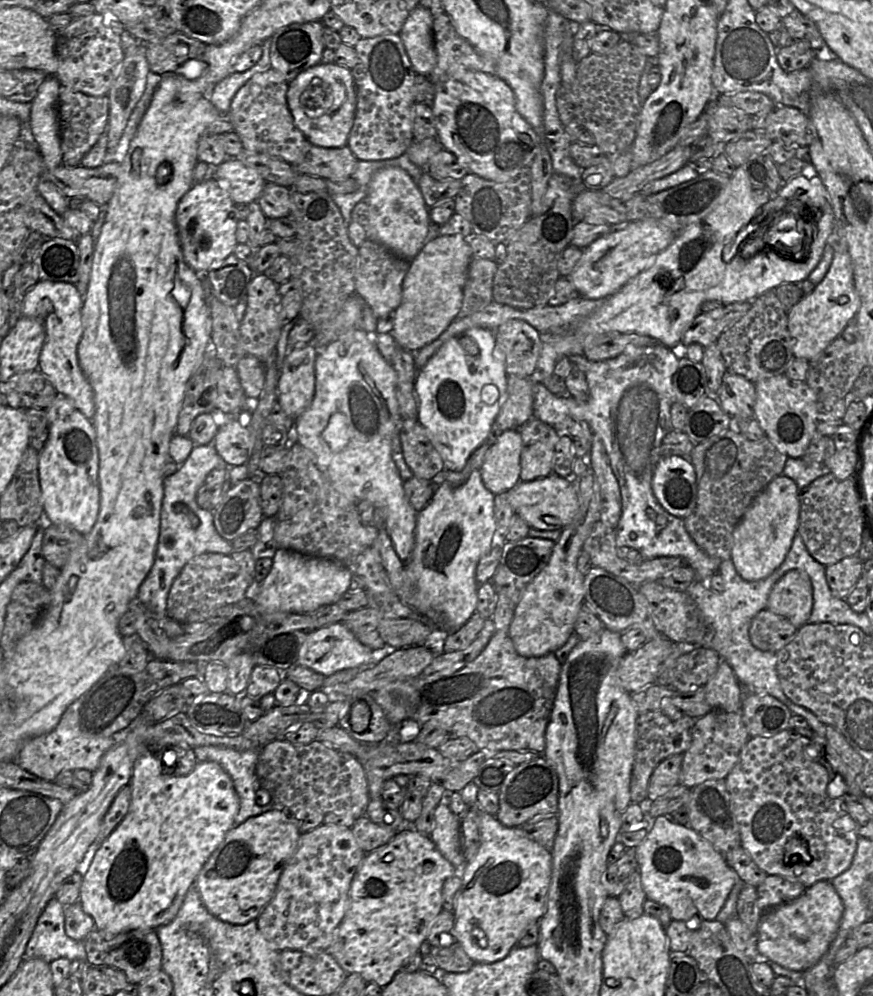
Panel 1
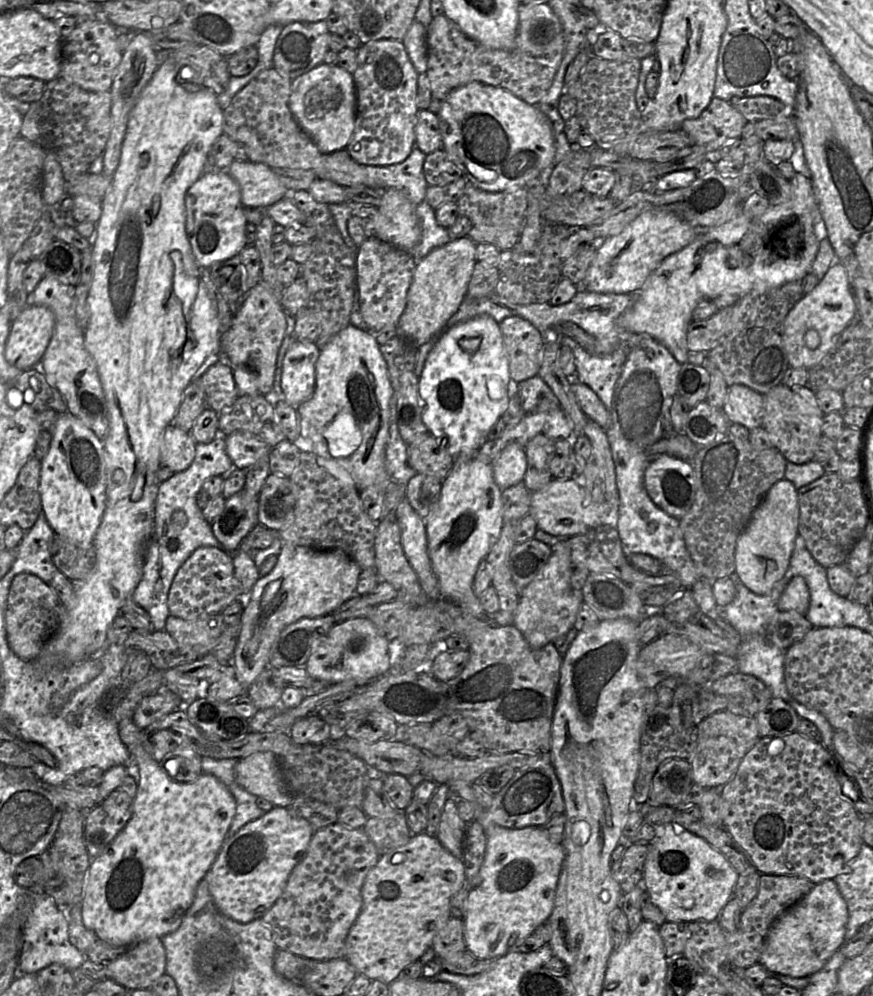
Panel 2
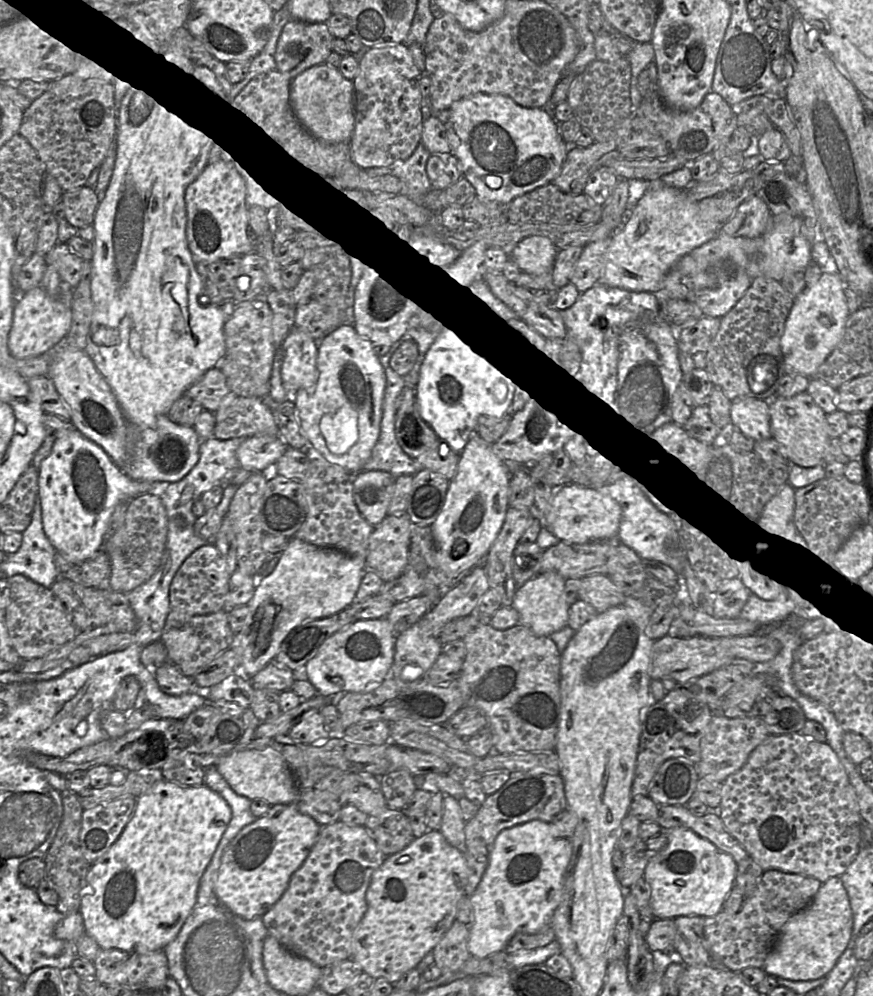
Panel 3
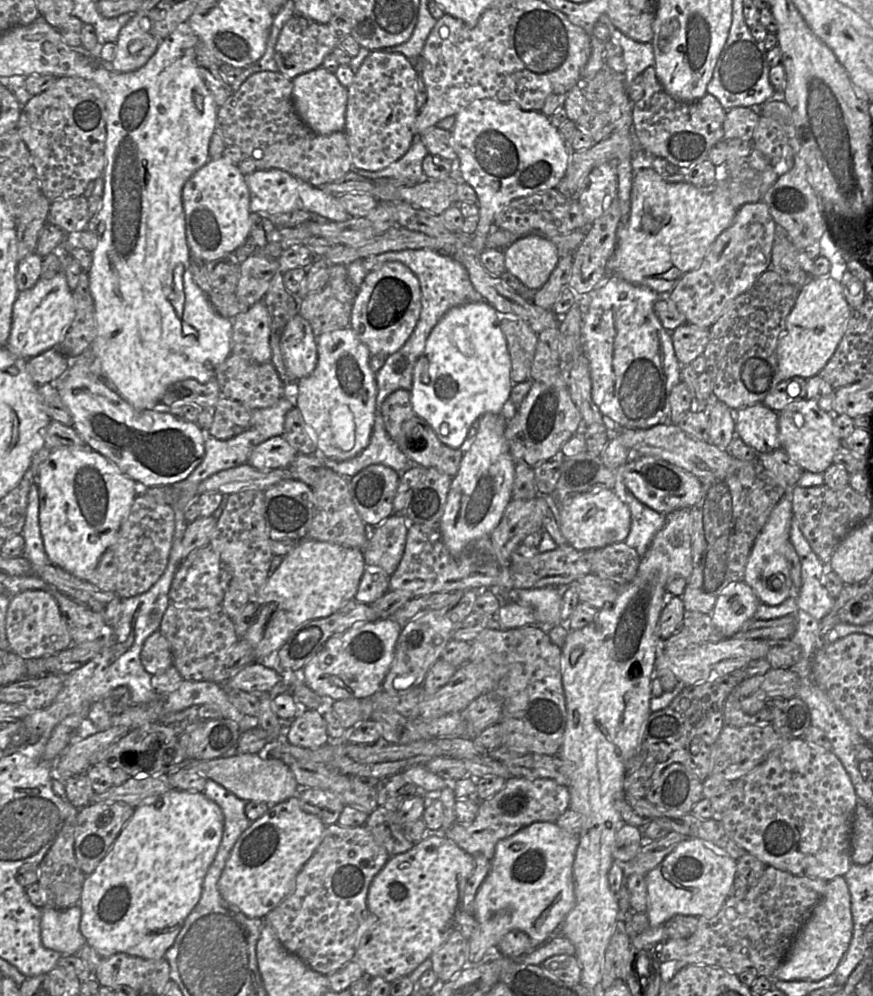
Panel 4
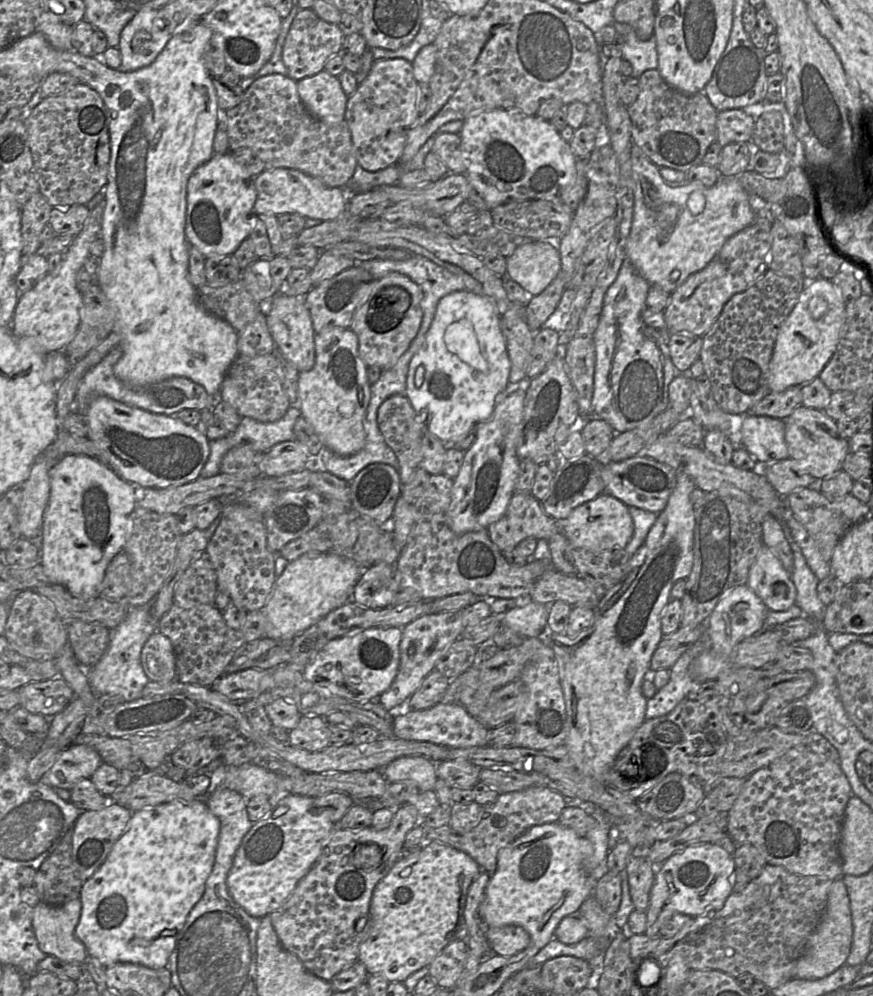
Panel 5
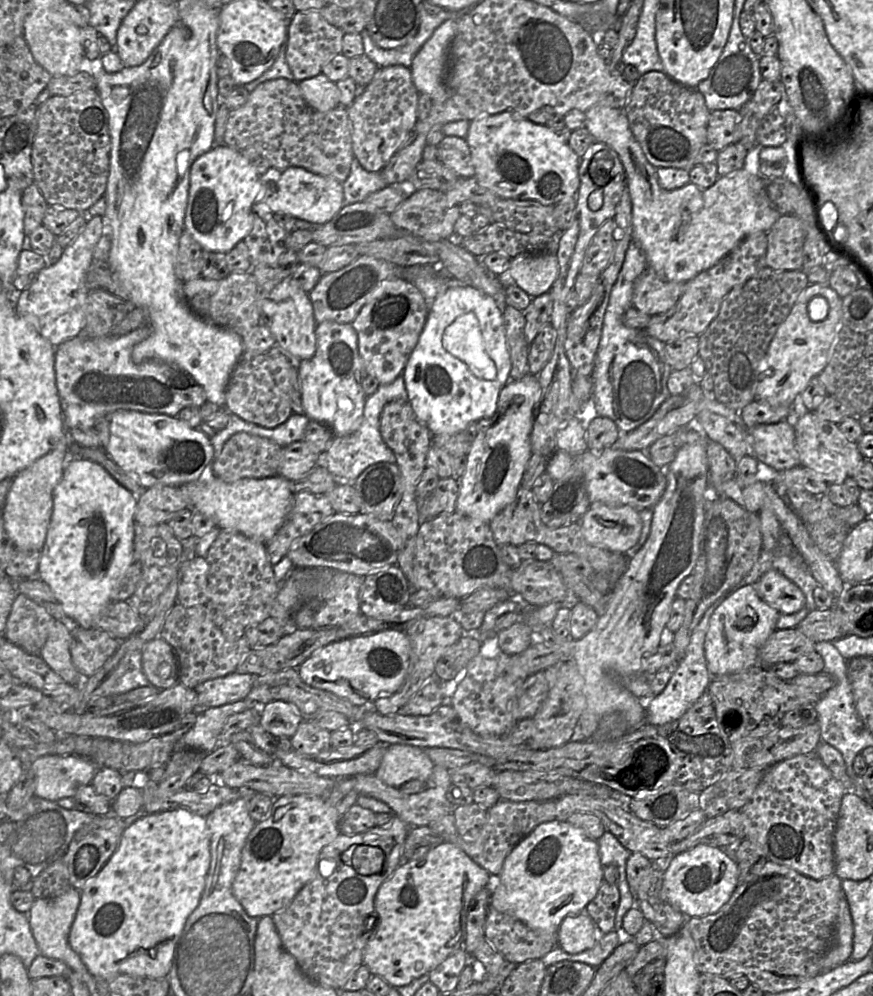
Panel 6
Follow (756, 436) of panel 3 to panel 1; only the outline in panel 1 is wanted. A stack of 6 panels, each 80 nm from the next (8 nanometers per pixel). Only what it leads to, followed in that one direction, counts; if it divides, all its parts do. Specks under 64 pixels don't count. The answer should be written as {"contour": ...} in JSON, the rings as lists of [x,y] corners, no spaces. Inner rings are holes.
{"contour":[[[726,370],[718,390],[718,401],[729,416],[755,419],[755,383],[742,375]]]}

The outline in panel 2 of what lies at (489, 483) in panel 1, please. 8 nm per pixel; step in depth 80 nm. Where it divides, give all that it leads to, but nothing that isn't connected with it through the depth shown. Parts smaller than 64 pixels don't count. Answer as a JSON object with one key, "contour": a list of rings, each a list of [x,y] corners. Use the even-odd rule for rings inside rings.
{"contour":[[[511,442],[493,460],[493,479],[501,490],[523,482],[527,470],[524,448],[517,442]]]}

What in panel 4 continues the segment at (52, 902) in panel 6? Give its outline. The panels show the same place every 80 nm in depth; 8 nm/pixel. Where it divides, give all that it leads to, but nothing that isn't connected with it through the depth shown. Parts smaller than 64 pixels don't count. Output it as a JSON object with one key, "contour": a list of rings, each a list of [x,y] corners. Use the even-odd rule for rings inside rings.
{"contour":[[[80,904],[60,910],[45,906],[41,915],[41,941],[45,948],[61,955],[75,955],[87,944],[80,931],[82,911]]]}

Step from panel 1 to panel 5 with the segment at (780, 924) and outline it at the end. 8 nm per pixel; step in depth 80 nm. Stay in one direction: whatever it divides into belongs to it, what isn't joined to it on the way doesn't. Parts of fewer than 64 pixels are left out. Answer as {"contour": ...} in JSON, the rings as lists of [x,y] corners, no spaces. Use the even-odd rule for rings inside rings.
{"contour":[[[841,878],[833,881],[828,895],[825,912],[811,934],[806,949],[794,967],[794,978],[819,979],[846,964],[853,938],[853,925],[850,900],[846,886]]]}

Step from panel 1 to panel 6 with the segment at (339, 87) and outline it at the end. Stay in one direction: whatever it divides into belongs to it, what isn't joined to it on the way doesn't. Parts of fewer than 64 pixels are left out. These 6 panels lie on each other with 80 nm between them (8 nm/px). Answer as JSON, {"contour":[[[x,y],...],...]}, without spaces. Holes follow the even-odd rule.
{"contour":[[[320,73],[298,83],[305,101],[314,109],[327,112],[340,105],[340,91],[335,82]]]}

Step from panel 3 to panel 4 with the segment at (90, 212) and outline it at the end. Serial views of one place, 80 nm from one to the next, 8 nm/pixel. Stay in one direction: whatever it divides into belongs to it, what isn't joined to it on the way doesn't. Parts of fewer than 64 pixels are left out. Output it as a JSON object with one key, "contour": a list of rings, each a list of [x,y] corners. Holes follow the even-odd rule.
{"contour":[[[85,195],[51,202],[48,222],[67,235],[77,235],[89,227],[88,198]]]}

